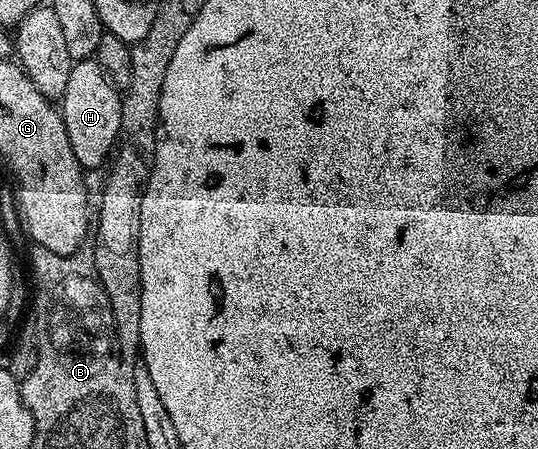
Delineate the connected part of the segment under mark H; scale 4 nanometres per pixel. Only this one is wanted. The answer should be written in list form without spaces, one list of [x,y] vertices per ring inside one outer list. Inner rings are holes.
[[[93,59],[72,64],[69,83],[65,83],[61,98],[61,112],[69,143],[73,147],[73,155],[77,155],[77,163],[84,170],[91,171],[98,165],[108,164],[119,140],[122,106],[120,90],[112,85],[99,64]]]

